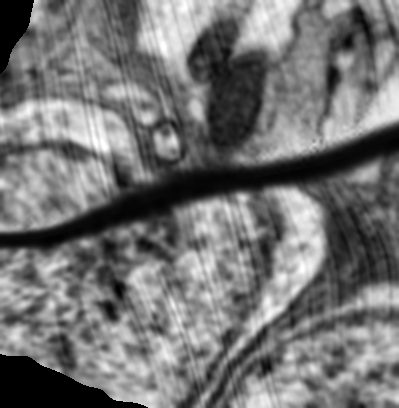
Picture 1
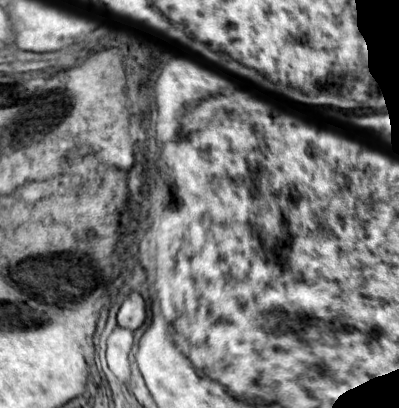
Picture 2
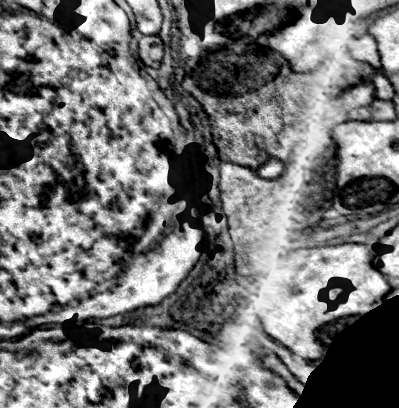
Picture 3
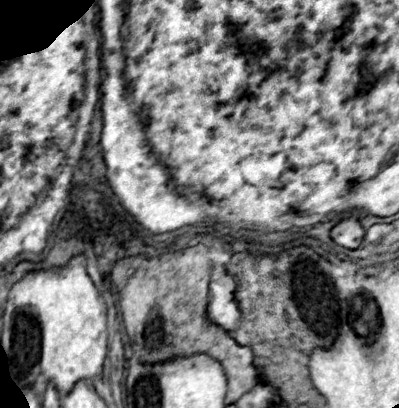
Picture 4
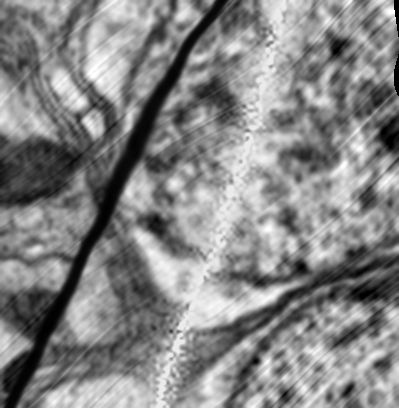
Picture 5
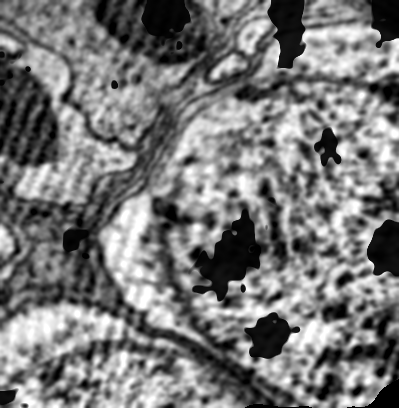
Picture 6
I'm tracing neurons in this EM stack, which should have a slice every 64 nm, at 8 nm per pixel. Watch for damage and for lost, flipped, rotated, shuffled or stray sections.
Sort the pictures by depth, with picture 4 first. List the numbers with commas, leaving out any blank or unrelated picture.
4, 1, 3, 2, 5, 6

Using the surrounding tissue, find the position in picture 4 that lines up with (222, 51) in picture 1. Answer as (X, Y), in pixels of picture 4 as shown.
(361, 333)

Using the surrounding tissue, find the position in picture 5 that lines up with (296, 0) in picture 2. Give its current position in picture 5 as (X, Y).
(354, 368)

